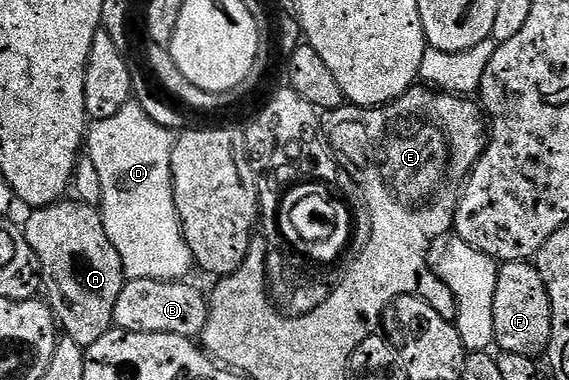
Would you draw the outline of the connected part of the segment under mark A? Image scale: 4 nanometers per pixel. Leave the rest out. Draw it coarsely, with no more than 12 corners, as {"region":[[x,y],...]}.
{"region":[[78,198],[22,229],[62,335],[112,331],[125,283],[102,211]]}

